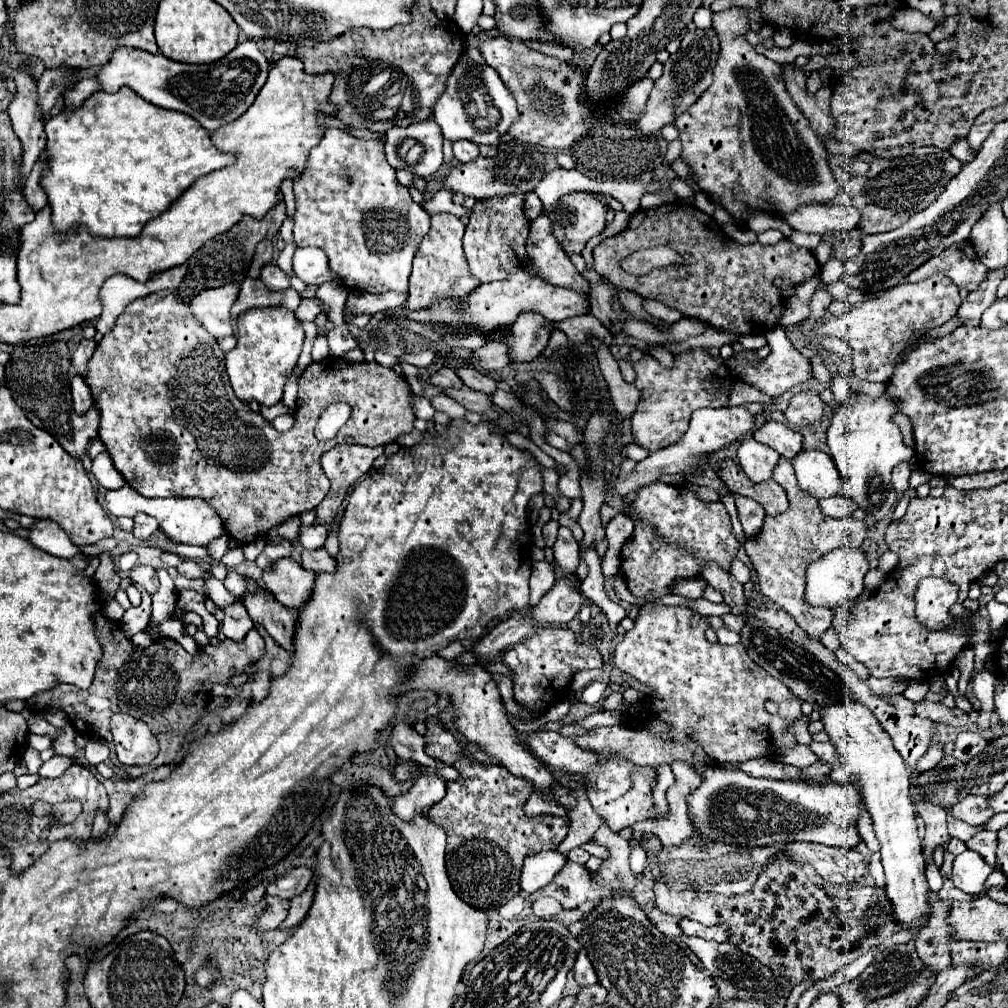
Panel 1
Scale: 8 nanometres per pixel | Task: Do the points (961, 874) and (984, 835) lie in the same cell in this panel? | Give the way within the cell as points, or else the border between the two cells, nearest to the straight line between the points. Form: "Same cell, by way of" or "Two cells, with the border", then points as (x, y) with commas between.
Two cells, with the border (967, 849), (971, 849), (972, 851), (978, 852), (978, 855), (981, 855), (981, 858), (985, 860), (987, 864), (990, 864), (992, 866), (992, 869)

